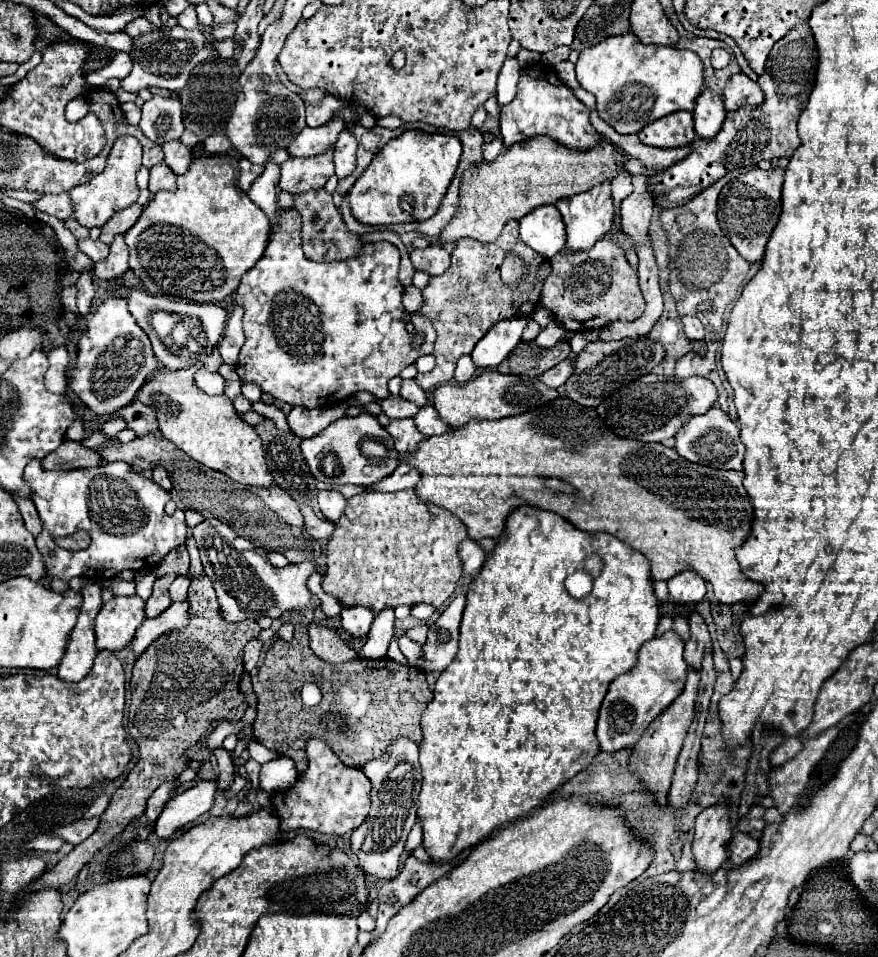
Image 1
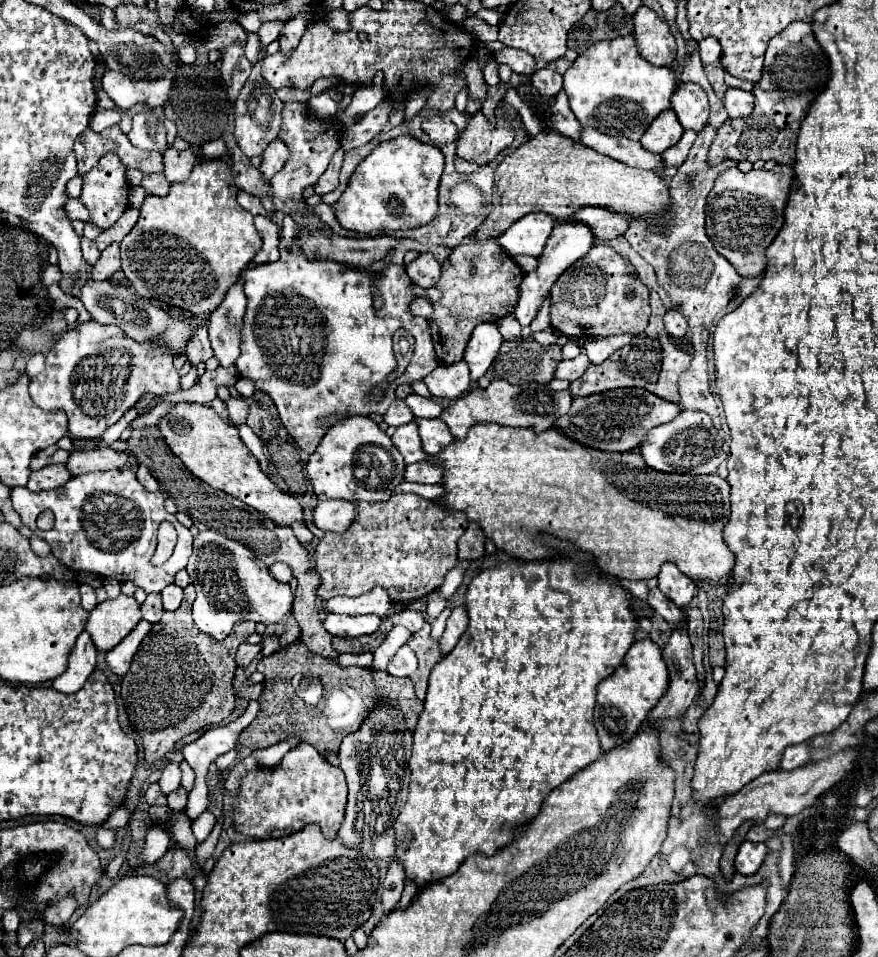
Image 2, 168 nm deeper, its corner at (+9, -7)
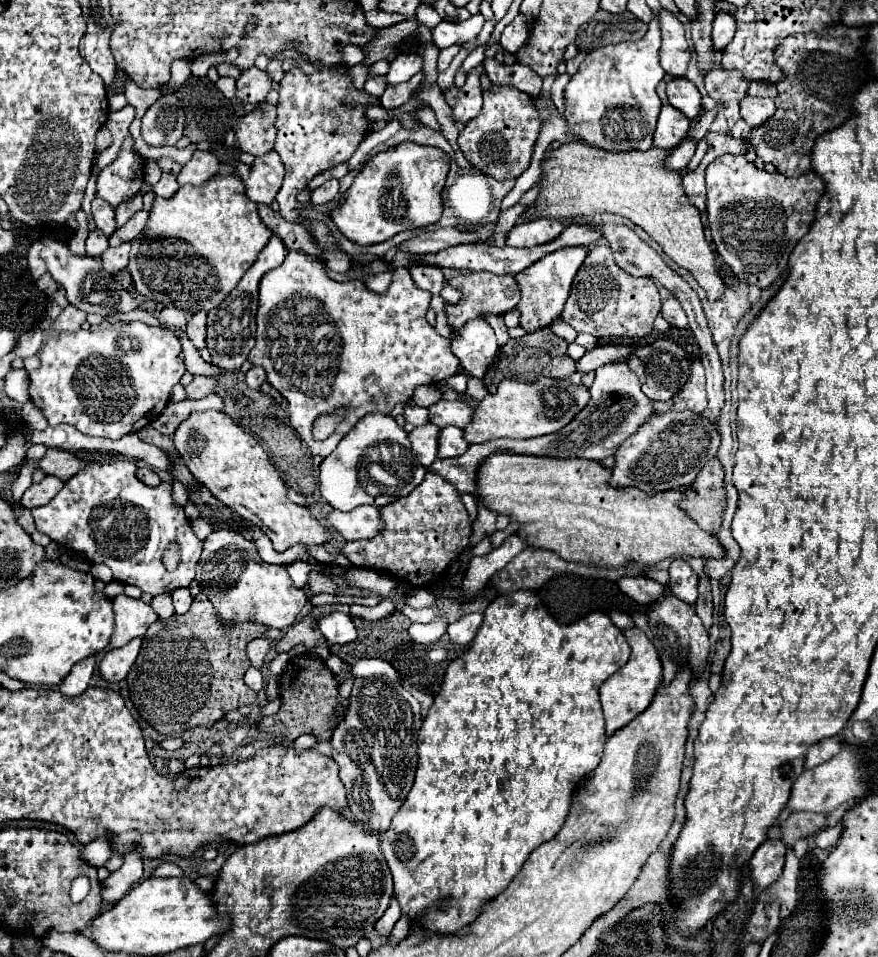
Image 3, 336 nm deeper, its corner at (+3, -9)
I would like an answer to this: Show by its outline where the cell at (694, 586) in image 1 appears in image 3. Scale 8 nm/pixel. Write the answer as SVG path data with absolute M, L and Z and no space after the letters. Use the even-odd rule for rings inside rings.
M673 559L669 567L669 589L677 599L685 603L695 603L697 599L697 585L699 577L683 559Z

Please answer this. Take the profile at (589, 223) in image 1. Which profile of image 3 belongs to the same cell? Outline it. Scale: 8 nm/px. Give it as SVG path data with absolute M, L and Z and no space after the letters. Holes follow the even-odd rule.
M563 247L563 249L557 249L549 255L545 255L537 263L529 265L525 271L515 275L515 279L521 287L521 301L517 303L517 311L521 313L521 325L529 333L551 325L553 319L557 319L561 315L561 307L565 305L565 299L569 295L571 281L573 281L577 269L581 267L583 259L587 257L587 253L589 253L587 247Z

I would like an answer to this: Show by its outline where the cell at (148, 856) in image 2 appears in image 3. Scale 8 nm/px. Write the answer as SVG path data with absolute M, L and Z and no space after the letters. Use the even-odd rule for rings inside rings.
M125 851L125 863L121 869L109 875L109 879L103 883L101 895L107 903L117 903L129 891L143 875L143 859L137 855L137 851Z

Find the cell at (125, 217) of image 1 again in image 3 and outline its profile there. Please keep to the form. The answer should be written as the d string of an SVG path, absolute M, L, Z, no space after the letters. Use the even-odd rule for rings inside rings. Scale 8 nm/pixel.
M137 211L123 227L119 227L111 237L109 237L109 247L119 247L125 241L131 241L135 235L141 233L141 229L147 225L149 213L147 211Z

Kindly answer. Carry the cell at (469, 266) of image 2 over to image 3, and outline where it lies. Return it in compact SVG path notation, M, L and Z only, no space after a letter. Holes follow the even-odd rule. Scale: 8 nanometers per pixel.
M469 271L467 275L457 275L447 281L453 289L461 293L459 303L445 303L445 317L451 331L459 331L467 321L487 317L487 315L503 315L511 311L519 303L519 285L513 275L495 275L489 271Z

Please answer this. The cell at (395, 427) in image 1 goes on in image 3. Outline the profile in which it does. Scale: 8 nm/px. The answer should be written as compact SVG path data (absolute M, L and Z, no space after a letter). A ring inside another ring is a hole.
M431 423L415 427L409 433L411 449L425 467L429 467L437 459L437 451L435 451L437 449L437 435L439 435L439 429Z

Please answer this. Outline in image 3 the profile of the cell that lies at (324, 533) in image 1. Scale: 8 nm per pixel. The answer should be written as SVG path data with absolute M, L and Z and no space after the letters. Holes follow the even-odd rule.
M221 411L191 413L173 433L175 449L181 453L189 471L221 503L231 507L243 519L255 523L273 541L275 551L285 551L295 543L323 545L331 535L307 507L287 499L287 485L271 465L269 455L259 441L245 433L233 419Z

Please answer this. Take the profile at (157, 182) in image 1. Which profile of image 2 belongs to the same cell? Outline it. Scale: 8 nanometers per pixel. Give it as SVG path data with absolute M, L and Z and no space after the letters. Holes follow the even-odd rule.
M163 173L145 175L141 185L145 187L145 191L147 191L149 195L161 195L161 197L165 197L165 195L169 193L169 187L171 187L171 185L169 185L169 181L163 177Z

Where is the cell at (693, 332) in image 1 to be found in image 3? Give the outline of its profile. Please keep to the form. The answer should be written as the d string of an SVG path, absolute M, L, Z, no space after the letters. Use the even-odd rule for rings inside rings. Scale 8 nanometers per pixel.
M675 297L667 299L661 307L661 315L663 319L671 325L671 327L677 327L677 329L687 329L687 319L685 319L685 311L681 309L681 305L677 303Z

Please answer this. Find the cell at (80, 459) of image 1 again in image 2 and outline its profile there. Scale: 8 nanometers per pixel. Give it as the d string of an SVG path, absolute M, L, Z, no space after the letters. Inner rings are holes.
M45 465L39 471L33 471L29 475L29 483L25 485L29 491L49 491L49 489L57 489L63 483L67 483L71 479L71 473L67 471L65 465Z

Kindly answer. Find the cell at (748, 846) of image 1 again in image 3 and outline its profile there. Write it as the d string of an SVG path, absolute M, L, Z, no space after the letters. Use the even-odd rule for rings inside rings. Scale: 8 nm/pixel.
M767 839L749 859L749 869L755 885L769 887L773 881L779 879L785 861L785 845L781 841Z

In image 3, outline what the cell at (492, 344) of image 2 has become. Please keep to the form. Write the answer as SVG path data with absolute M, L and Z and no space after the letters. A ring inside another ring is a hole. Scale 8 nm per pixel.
M473 319L461 331L451 335L455 357L467 375L483 379L487 367L493 363L499 345L493 327L485 319Z

